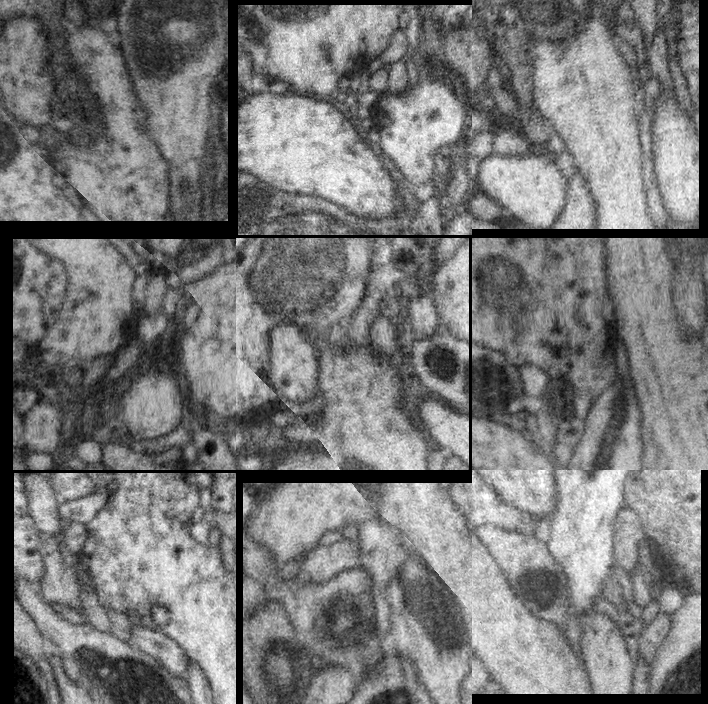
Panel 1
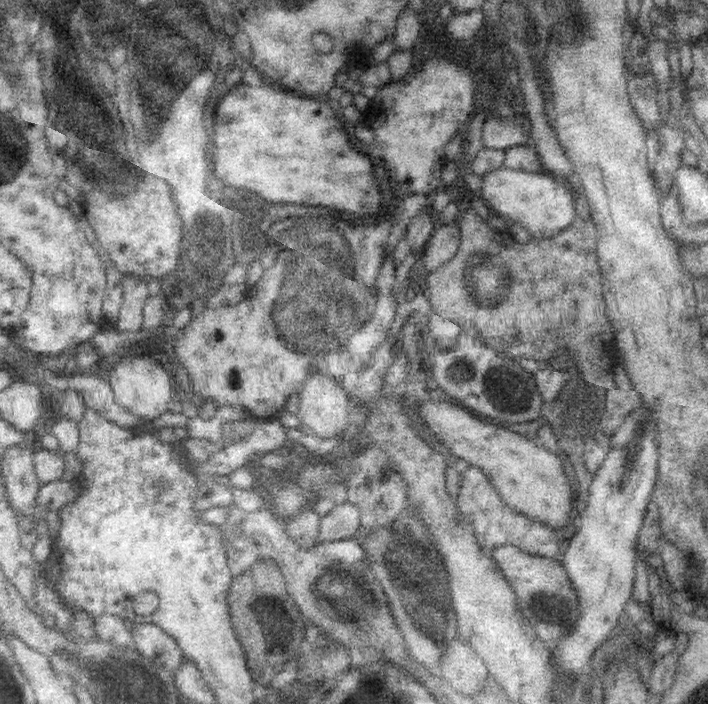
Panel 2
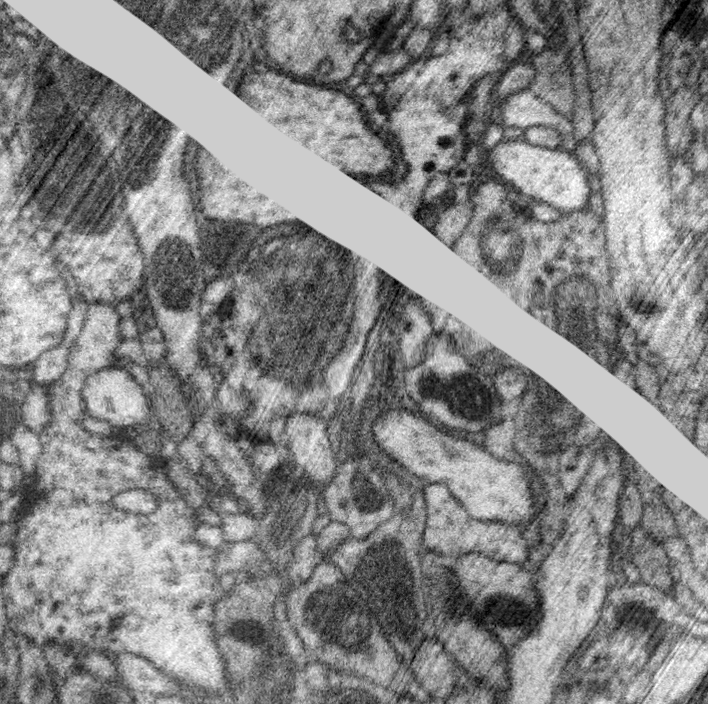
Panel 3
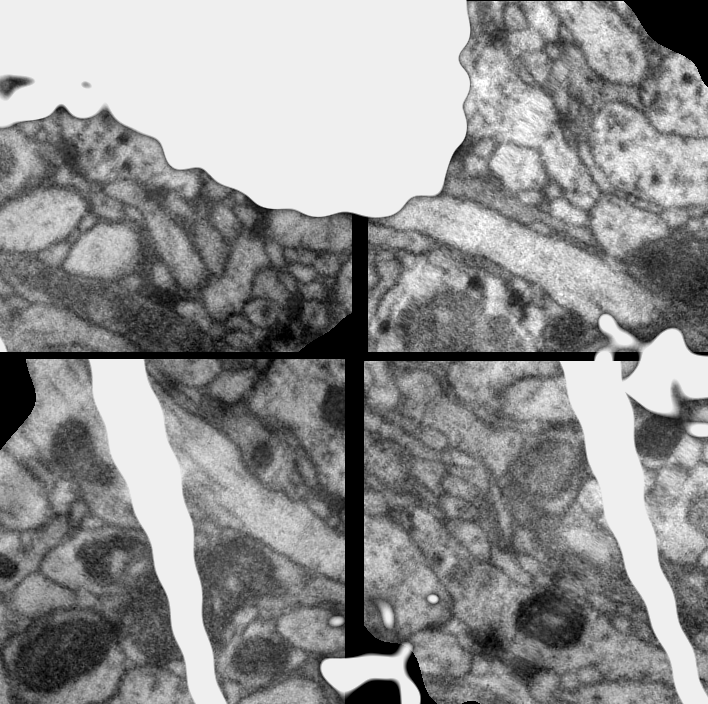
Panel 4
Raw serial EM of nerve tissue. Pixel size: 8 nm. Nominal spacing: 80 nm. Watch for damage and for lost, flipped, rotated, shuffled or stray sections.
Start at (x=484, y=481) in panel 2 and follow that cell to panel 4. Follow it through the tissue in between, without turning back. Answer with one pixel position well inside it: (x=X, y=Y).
(x=148, y=698)

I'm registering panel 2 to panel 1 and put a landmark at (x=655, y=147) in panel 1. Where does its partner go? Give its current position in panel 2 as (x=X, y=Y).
(x=668, y=183)

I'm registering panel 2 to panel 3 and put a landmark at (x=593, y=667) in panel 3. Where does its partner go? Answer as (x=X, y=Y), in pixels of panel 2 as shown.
(x=615, y=663)

